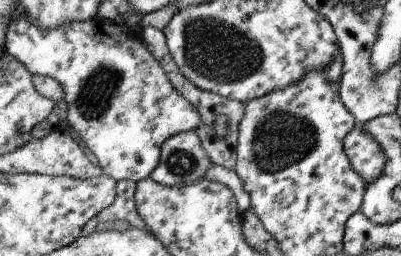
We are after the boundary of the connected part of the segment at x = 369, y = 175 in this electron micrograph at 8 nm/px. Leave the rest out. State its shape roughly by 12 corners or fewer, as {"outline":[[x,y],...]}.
{"outline":[[358,123],[344,140],[353,169],[373,184],[385,168],[381,146]]}

